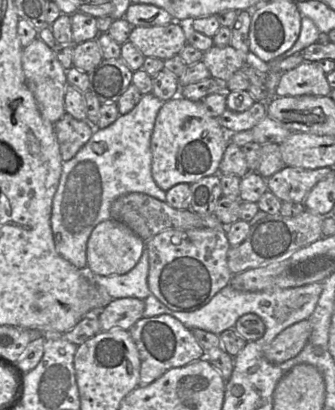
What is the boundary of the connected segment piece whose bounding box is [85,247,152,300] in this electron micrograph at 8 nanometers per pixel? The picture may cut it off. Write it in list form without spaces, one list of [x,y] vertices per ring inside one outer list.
[[[146,247],[136,266],[128,273],[117,276],[100,276],[88,268],[86,274],[99,286],[105,288],[112,299],[137,298],[145,300],[150,296],[148,287],[149,259]]]

